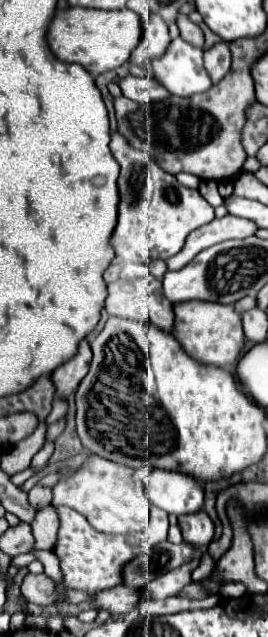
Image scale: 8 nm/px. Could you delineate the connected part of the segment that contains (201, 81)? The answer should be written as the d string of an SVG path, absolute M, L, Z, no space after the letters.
M175 38L161 58L151 60L151 72L175 96L209 90L211 78L203 68L203 50Z

